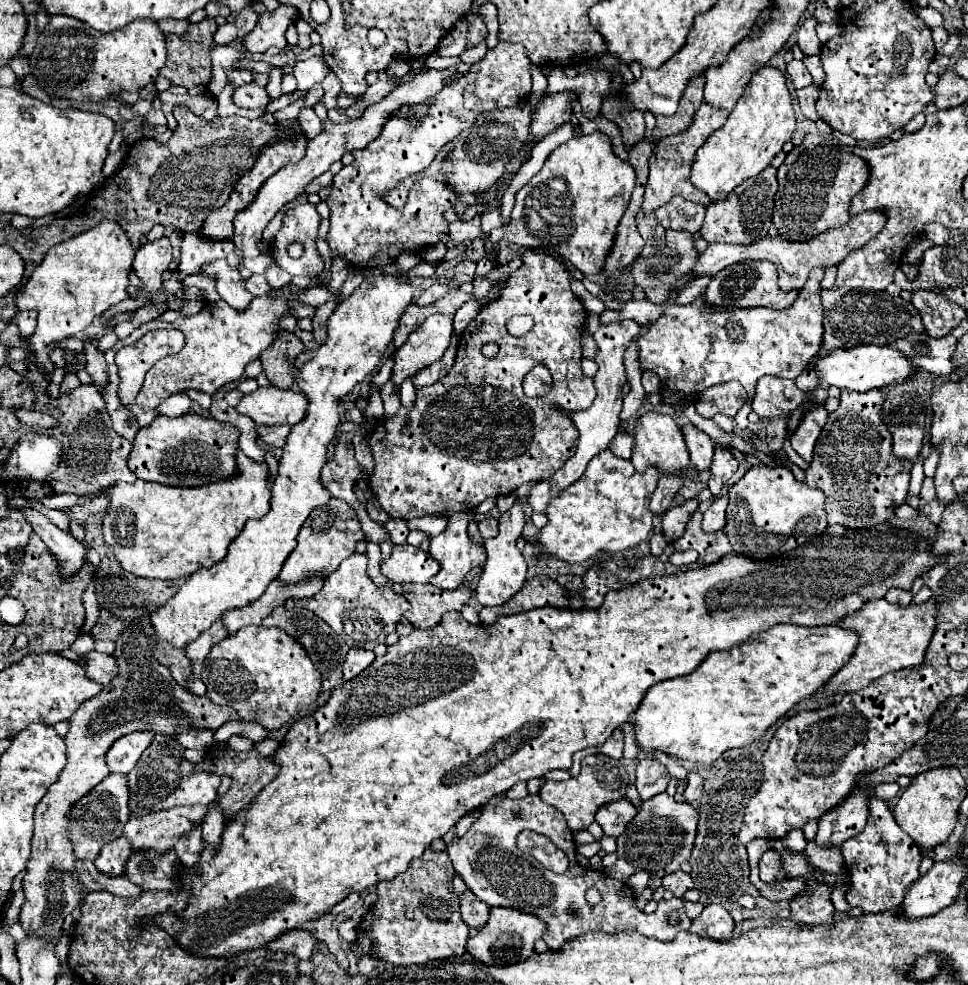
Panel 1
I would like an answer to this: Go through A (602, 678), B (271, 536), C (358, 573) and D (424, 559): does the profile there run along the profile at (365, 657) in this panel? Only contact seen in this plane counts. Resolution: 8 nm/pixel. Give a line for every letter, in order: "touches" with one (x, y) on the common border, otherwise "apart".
A: touches (362, 671)
B: apart
C: touches (362, 648)
D: apart

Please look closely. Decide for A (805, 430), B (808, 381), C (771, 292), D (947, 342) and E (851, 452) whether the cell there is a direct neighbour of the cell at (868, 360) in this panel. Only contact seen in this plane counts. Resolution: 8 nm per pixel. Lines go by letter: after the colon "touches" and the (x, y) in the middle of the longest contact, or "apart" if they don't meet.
A: apart
B: touches (815, 372)
C: apart
D: touches (904, 356)
E: touches (864, 392)

